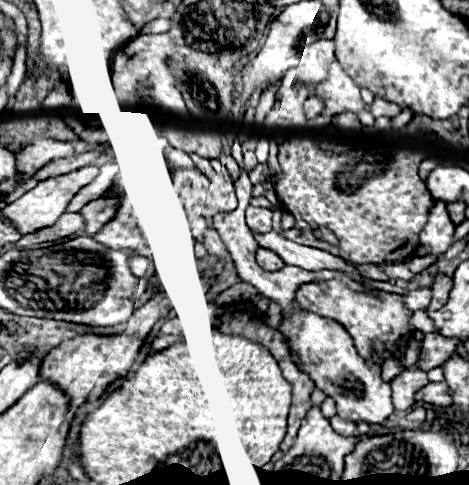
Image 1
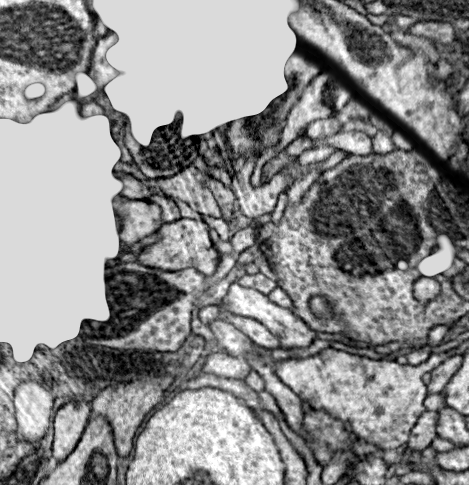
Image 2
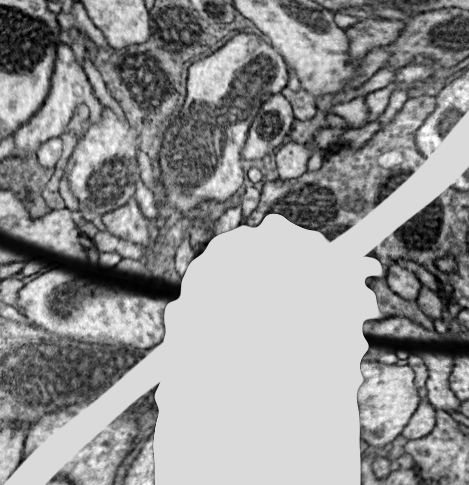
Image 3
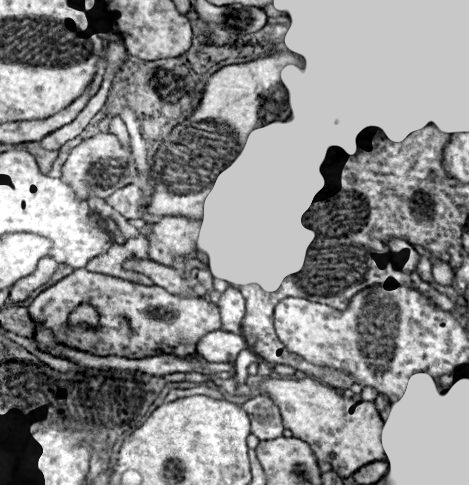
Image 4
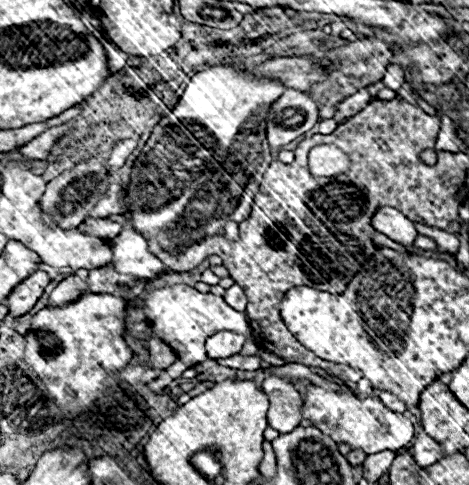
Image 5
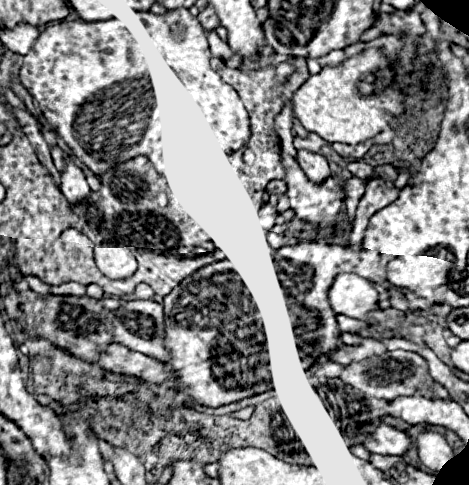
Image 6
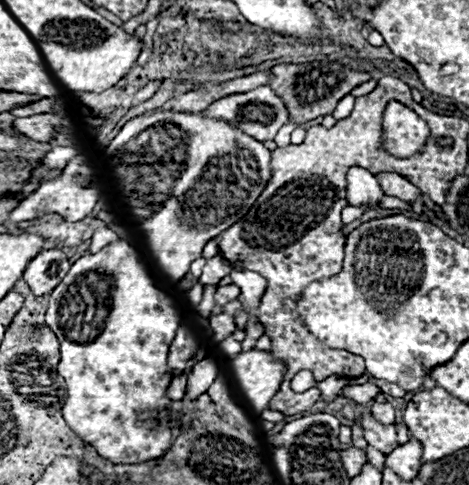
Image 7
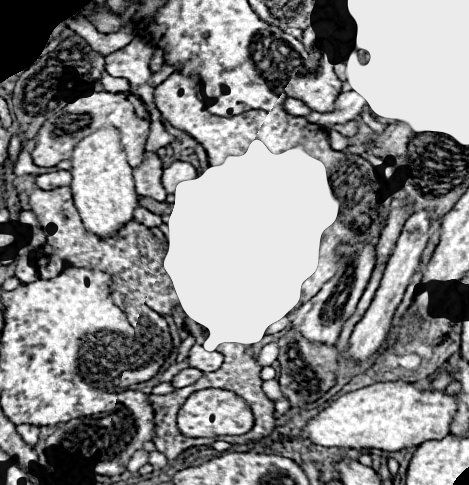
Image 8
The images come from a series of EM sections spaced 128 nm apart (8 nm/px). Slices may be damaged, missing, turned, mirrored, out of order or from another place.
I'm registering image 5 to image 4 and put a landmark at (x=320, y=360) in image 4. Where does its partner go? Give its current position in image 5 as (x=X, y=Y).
(x=329, y=349)

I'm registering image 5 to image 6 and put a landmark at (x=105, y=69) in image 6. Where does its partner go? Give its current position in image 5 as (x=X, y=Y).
(x=427, y=322)

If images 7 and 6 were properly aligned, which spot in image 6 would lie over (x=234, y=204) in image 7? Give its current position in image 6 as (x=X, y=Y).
(x=216, y=274)

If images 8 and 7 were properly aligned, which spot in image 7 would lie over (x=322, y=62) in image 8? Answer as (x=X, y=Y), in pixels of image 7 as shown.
(x=96, y=256)

